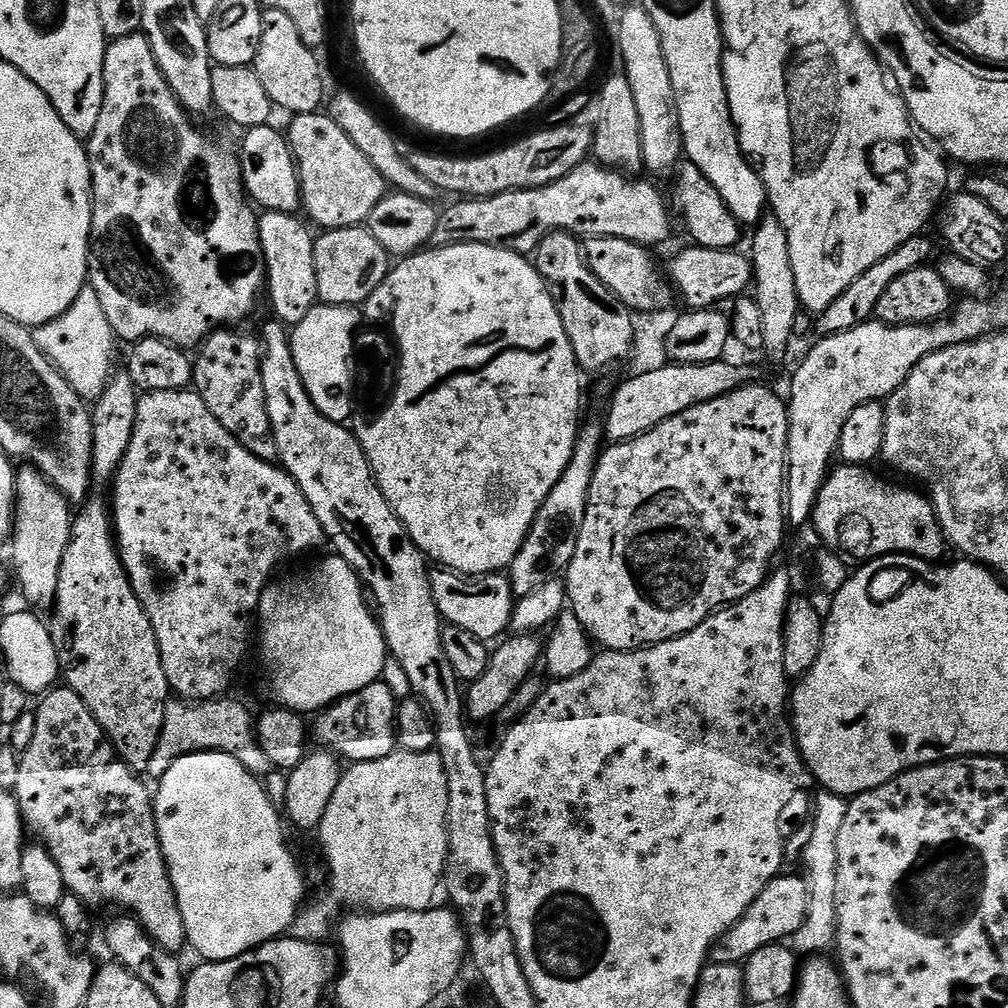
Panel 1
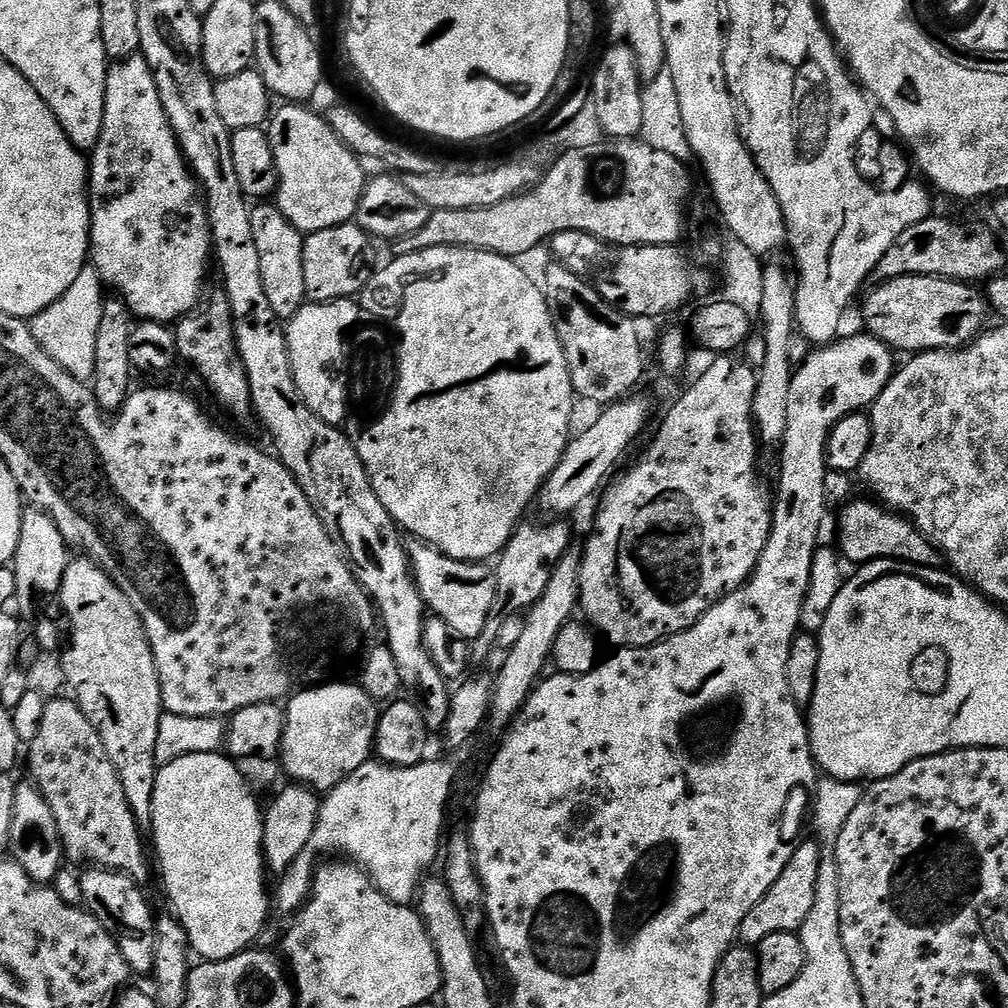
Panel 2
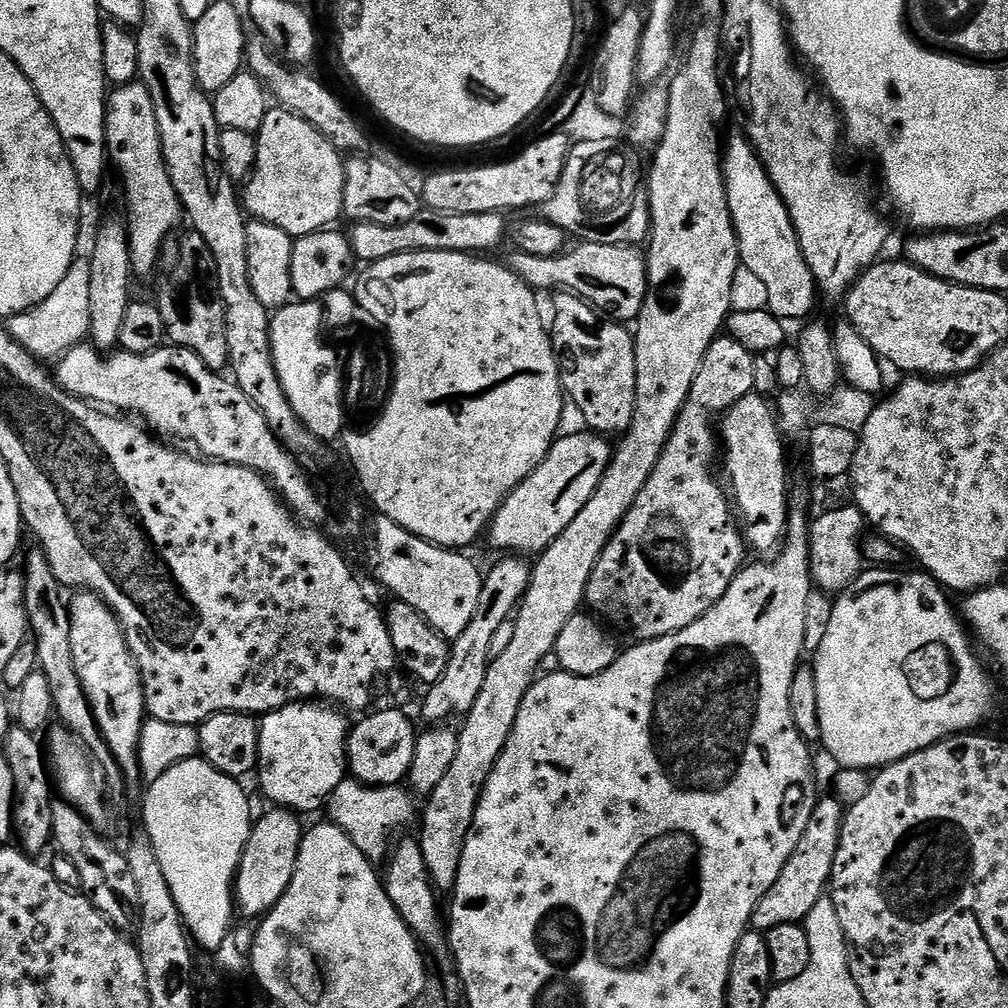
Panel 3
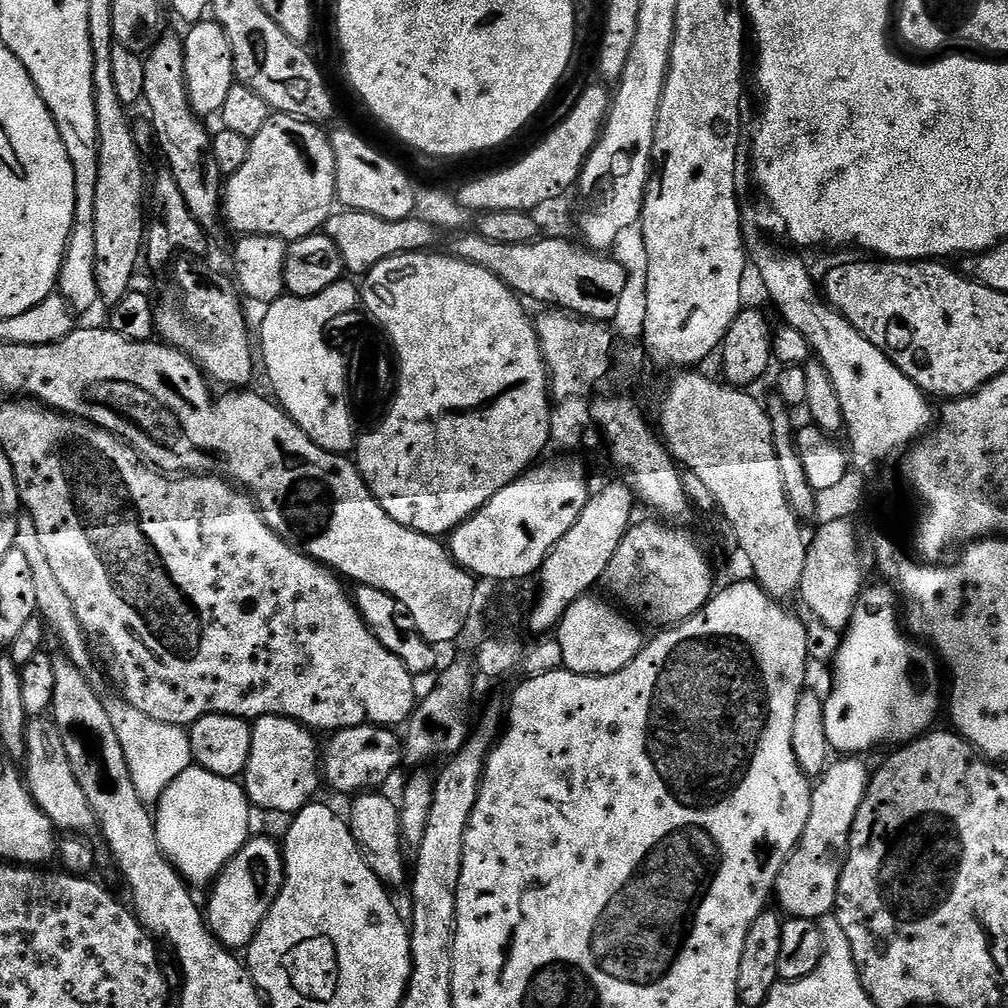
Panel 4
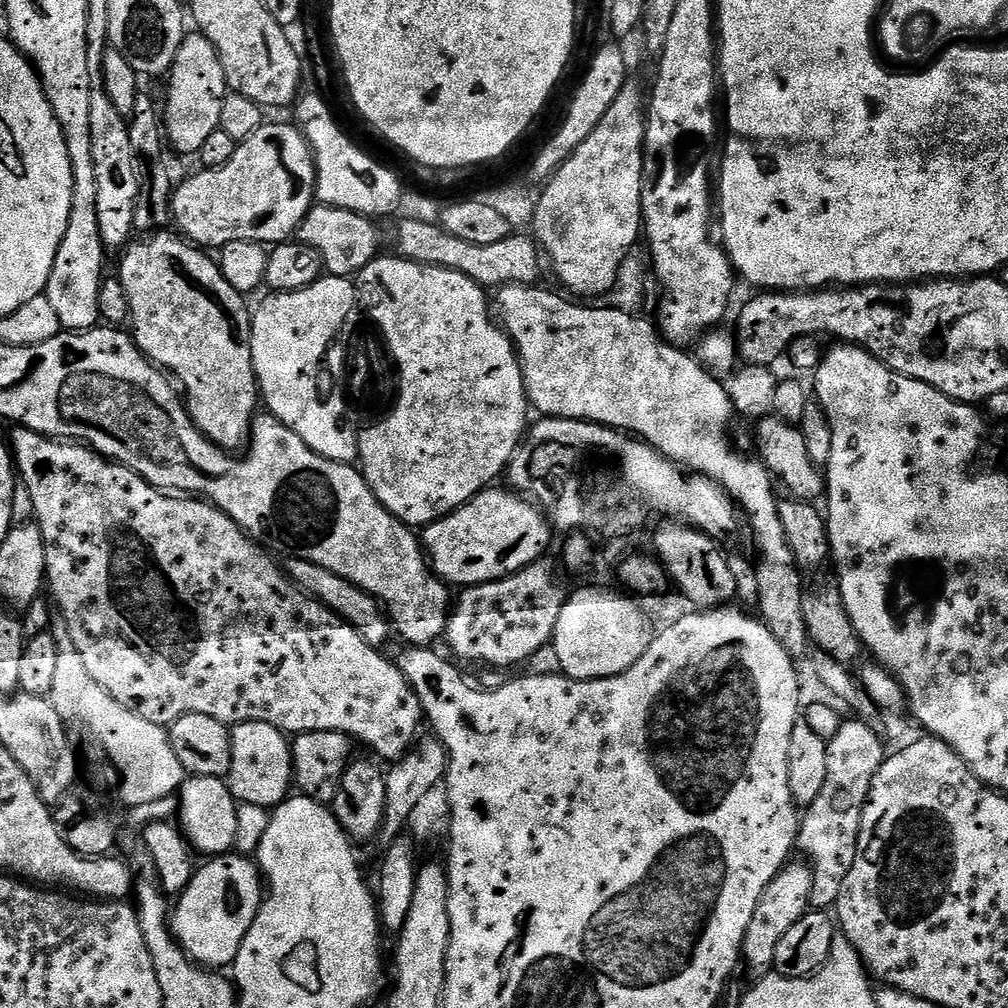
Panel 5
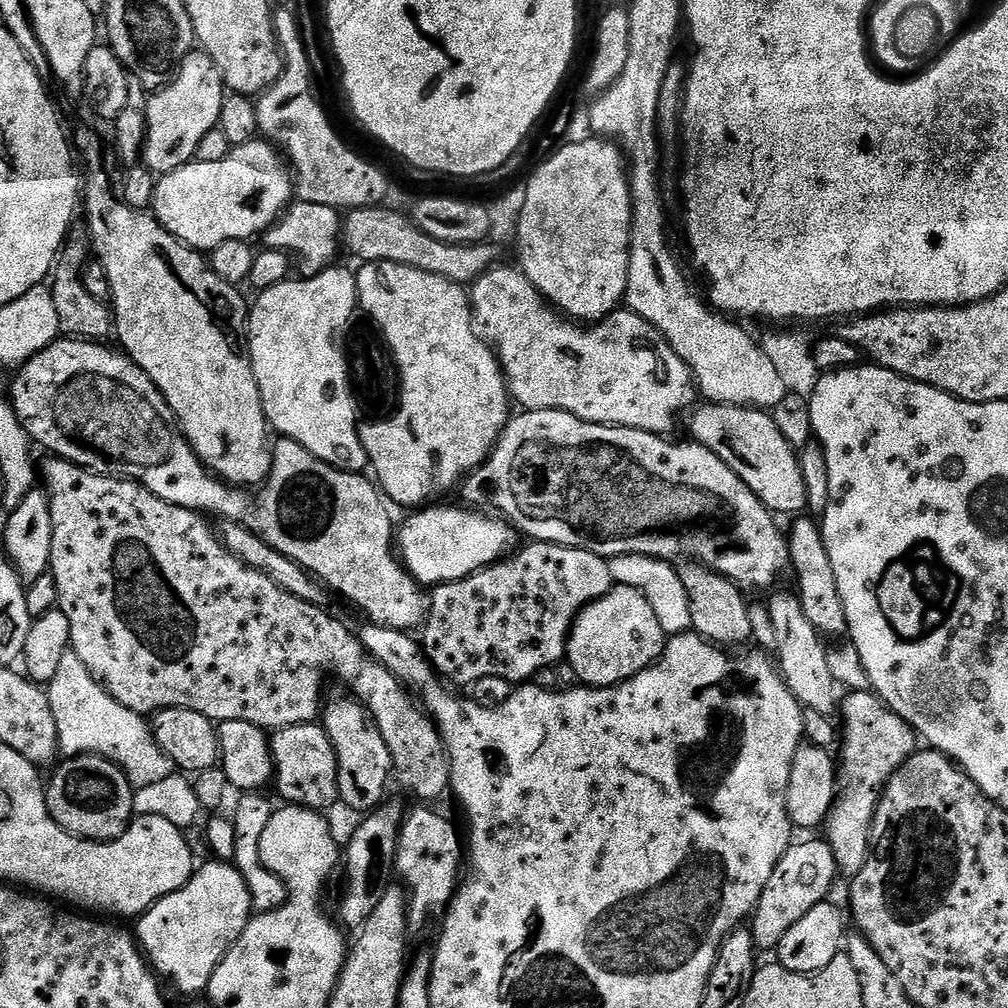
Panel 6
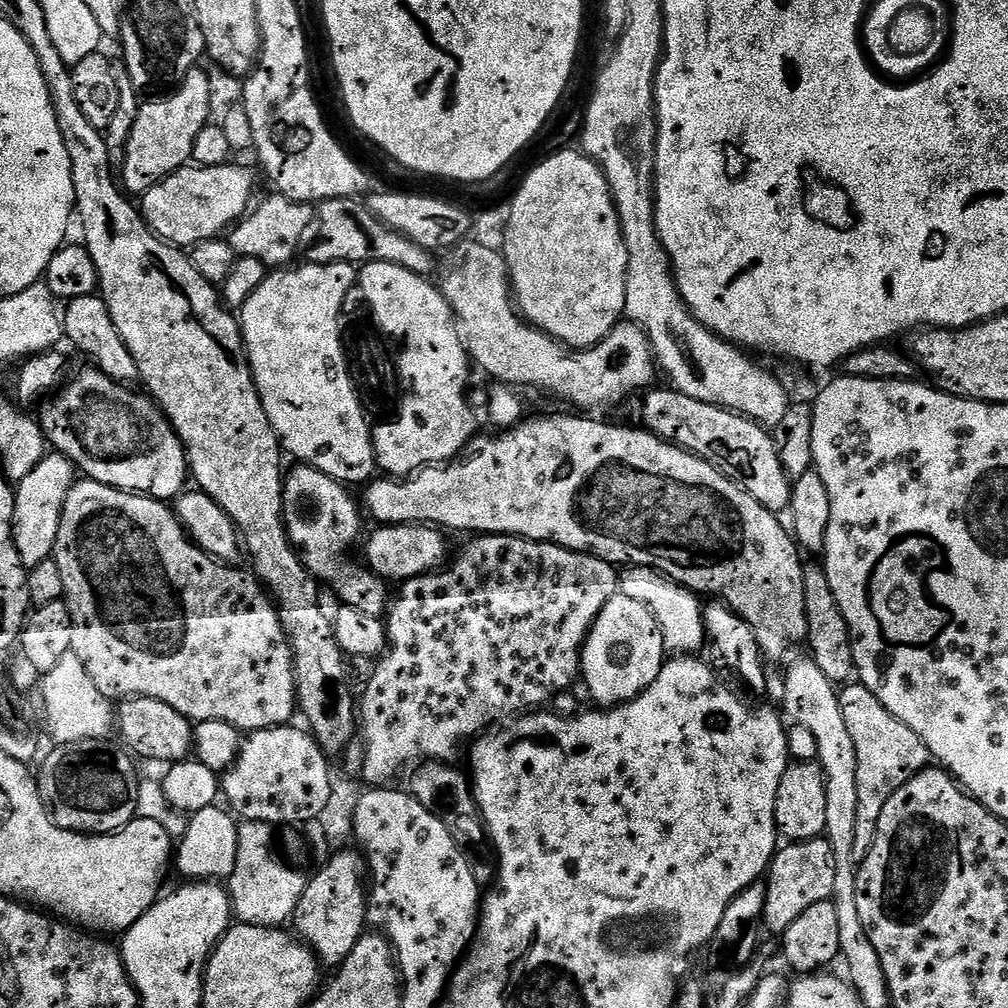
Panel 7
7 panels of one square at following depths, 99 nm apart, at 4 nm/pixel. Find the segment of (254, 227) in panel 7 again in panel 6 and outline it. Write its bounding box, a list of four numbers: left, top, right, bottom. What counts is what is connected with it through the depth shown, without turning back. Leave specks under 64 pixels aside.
[262,200,342,277]

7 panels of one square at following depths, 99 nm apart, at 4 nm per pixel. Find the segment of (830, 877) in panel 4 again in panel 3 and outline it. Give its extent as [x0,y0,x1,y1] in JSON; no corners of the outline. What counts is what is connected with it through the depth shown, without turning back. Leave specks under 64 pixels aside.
[751,798,845,934]

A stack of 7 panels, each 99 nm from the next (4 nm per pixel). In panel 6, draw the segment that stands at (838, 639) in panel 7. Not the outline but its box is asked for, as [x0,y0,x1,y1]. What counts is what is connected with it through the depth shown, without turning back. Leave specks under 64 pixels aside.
[787,518,848,637]

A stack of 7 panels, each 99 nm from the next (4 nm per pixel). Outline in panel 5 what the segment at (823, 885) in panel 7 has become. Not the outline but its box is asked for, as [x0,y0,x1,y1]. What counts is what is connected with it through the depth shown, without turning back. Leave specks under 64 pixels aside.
[740,862,812,978]

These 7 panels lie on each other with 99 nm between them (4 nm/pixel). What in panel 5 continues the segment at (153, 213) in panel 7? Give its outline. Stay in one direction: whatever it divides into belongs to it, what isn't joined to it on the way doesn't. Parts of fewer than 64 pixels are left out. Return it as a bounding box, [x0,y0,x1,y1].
[172,122,316,250]

